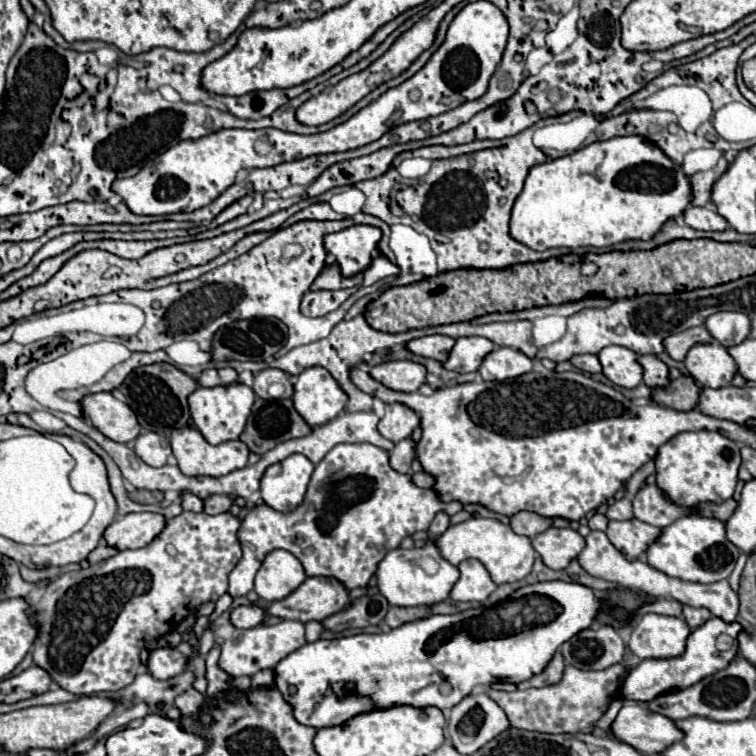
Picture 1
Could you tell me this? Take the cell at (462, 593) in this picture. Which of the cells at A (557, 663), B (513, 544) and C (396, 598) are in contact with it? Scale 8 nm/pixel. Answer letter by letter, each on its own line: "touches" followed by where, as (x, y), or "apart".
A: apart
B: touches (483, 566)
C: touches (455, 581)

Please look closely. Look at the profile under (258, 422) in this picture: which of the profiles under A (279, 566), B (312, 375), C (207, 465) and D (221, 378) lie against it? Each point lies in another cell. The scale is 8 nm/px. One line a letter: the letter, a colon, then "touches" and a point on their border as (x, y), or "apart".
A: apart
B: touches (299, 414)
C: touches (245, 444)
D: apart

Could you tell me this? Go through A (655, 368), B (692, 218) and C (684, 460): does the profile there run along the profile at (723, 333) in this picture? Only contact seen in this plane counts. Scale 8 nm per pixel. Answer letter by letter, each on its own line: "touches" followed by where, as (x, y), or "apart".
A: apart
B: apart
C: apart

